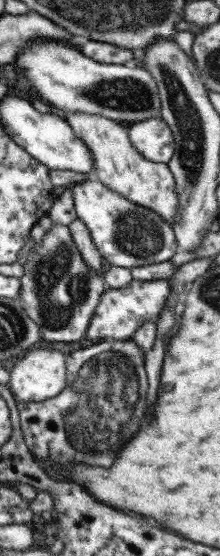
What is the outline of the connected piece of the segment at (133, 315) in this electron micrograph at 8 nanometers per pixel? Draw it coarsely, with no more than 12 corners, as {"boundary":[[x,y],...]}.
{"boundary":[[133,279],[106,289],[86,330],[89,340],[133,338],[156,324],[168,279]]}

